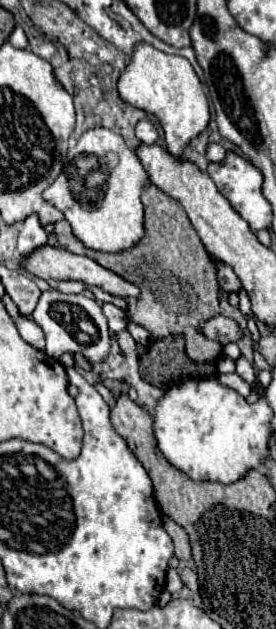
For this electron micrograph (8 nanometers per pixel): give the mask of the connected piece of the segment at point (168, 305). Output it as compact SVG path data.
M149 184L143 194L143 204L147 206L145 238L129 250L117 254L89 250L73 236L69 222L65 220L55 222L55 236L59 240L59 246L73 254L89 256L101 266L113 270L115 274L139 286L141 296L137 298L135 306L129 306L129 314L133 322L151 332L153 338L161 340L169 334L179 334L185 340L185 352L193 362L215 364L219 360L219 354L223 352L223 344L209 340L201 334L201 324L207 322L209 318L219 316L221 312L215 262L211 260L195 228L191 226L185 210L179 206L175 198L167 196L157 186Z

